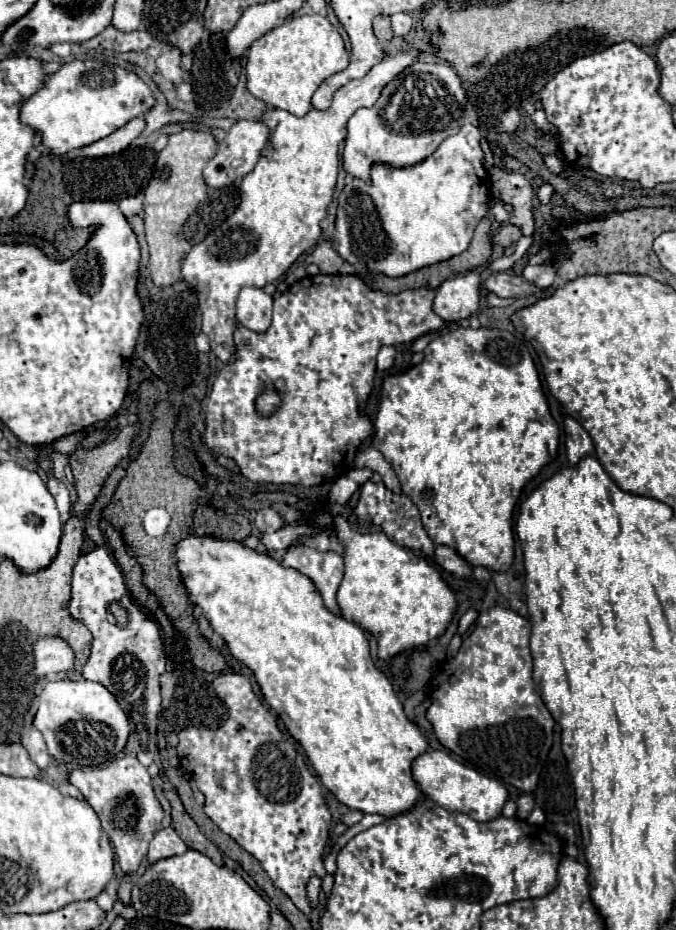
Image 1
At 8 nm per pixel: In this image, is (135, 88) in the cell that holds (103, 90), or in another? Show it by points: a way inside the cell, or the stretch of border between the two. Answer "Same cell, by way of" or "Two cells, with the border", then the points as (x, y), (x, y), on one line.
Same cell, by way of (120, 96)

